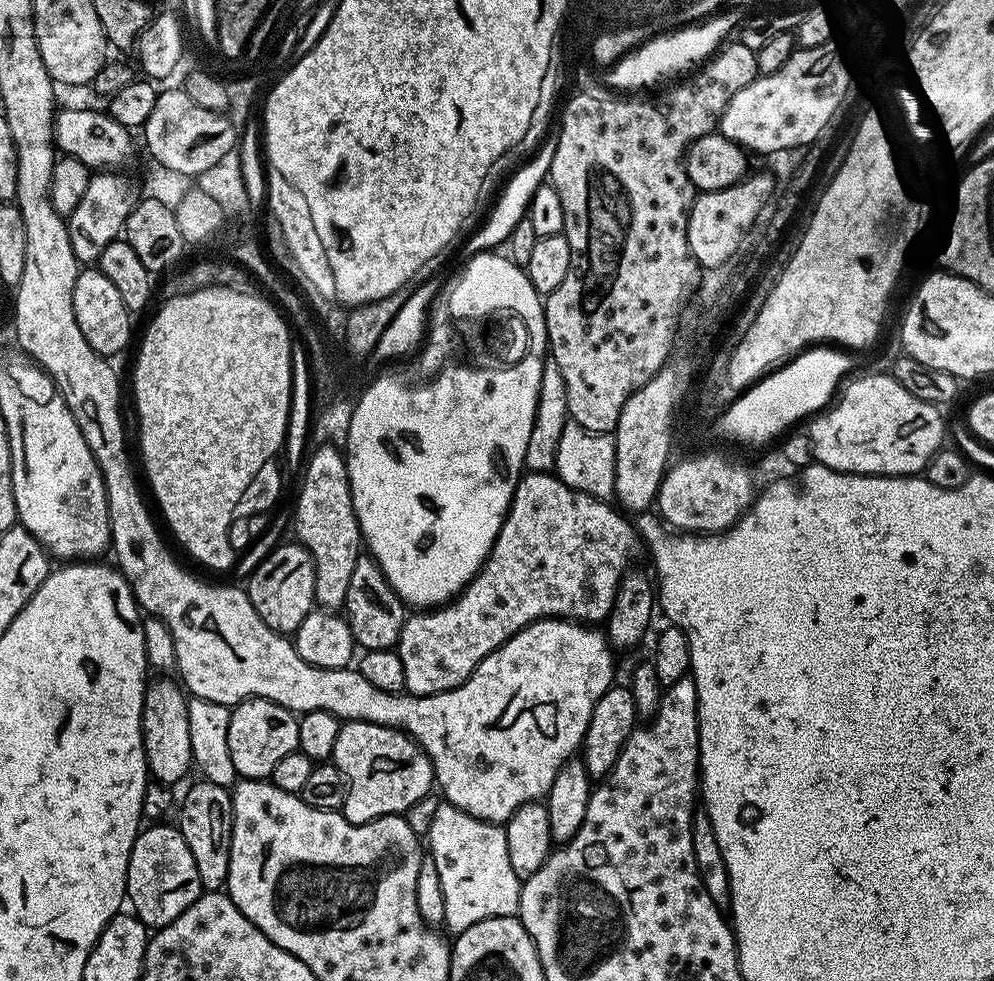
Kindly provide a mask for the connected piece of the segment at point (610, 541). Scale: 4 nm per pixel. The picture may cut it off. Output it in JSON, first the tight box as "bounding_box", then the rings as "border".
{"bounding_box":[398,472,636,696],"border":[[[552,472],[521,475],[498,538],[480,573],[456,599],[439,608],[413,611],[405,619],[398,645],[402,671],[406,673],[405,689],[413,696],[433,696],[457,688],[471,678],[472,671],[492,655],[495,648],[500,648],[515,632],[522,631],[534,620],[607,621],[618,582],[629,571],[628,559],[636,548],[636,532],[627,520],[629,517],[623,511],[615,512],[612,506],[607,500],[574,490]]]}

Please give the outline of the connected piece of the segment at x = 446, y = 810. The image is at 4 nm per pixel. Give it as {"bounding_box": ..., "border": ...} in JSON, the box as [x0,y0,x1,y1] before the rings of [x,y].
{"bounding_box":[426,802,522,934],"border":[[[440,802],[433,810],[432,821],[428,824],[426,848],[434,866],[438,866],[438,878],[442,882],[442,898],[446,898],[443,927],[449,928],[452,934],[470,930],[474,922],[482,922],[486,918],[516,916],[519,913],[522,881],[518,878],[518,874],[514,874],[514,866],[510,866],[510,850],[506,850],[506,834],[501,825],[479,820],[458,810],[453,804]]]}

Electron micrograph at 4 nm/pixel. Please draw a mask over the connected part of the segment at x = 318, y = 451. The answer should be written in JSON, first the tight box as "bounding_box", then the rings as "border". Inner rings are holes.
{"bounding_box":[294,444,362,610],"border":[[[322,444],[313,449],[312,457],[304,468],[304,481],[300,484],[300,497],[296,500],[294,523],[299,543],[312,556],[312,565],[316,571],[316,604],[324,610],[340,610],[344,607],[350,577],[354,575],[354,562],[362,555],[362,537],[348,480],[350,464],[337,445]]]}

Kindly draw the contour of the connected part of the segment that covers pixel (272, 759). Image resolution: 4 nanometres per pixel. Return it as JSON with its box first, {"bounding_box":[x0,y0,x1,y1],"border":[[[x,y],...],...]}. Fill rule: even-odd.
{"bounding_box":[230,696,300,780],"border":[[[252,696],[230,711],[230,759],[234,761],[237,777],[245,780],[267,780],[274,766],[286,758],[286,754],[297,751],[300,716],[278,702],[270,702],[261,696]]]}

